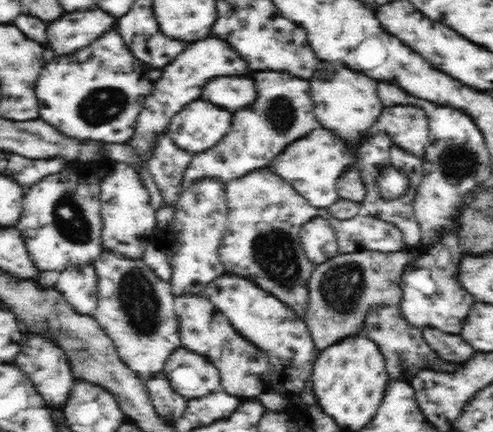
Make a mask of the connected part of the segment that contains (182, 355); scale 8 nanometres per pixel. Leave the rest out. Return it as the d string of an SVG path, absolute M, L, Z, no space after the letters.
M180 346L165 364L164 376L186 398L202 398L222 390L218 368L204 356Z

